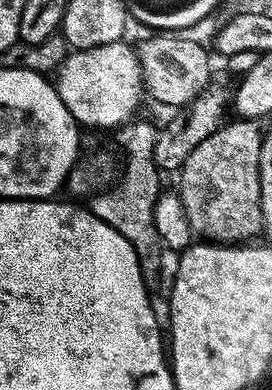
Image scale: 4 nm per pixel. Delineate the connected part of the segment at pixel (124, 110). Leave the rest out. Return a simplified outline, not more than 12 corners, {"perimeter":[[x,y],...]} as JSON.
{"perimeter":[[125,40],[59,60],[56,92],[81,128],[117,129],[144,98]]}

